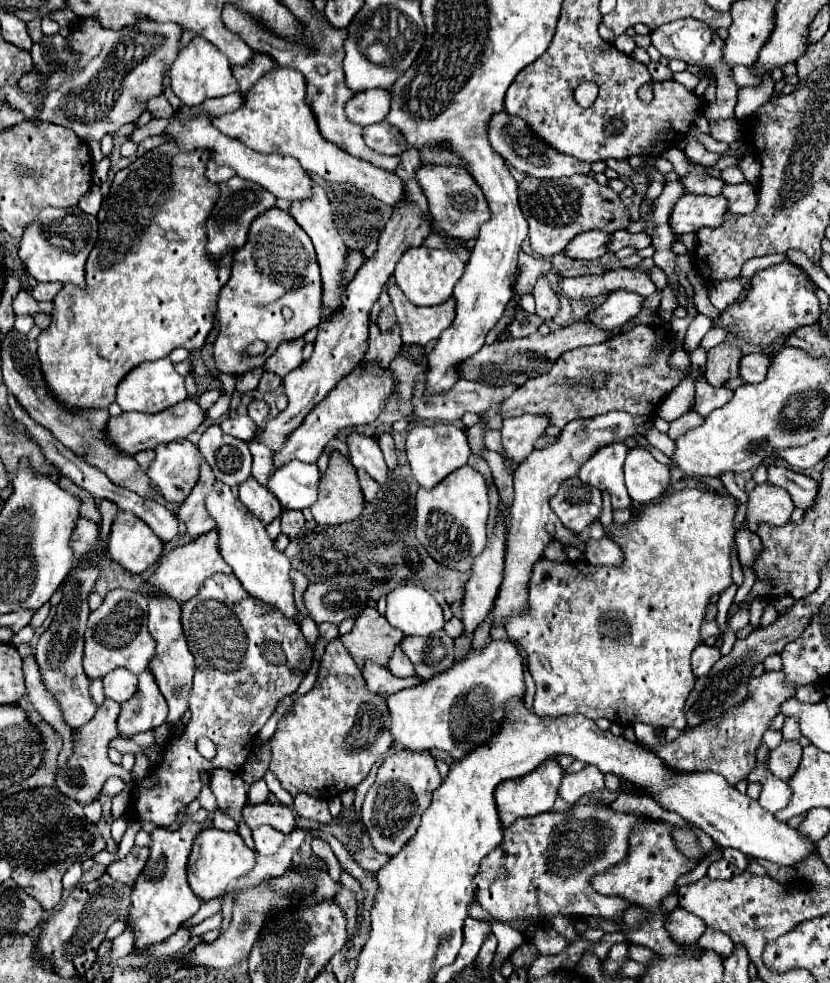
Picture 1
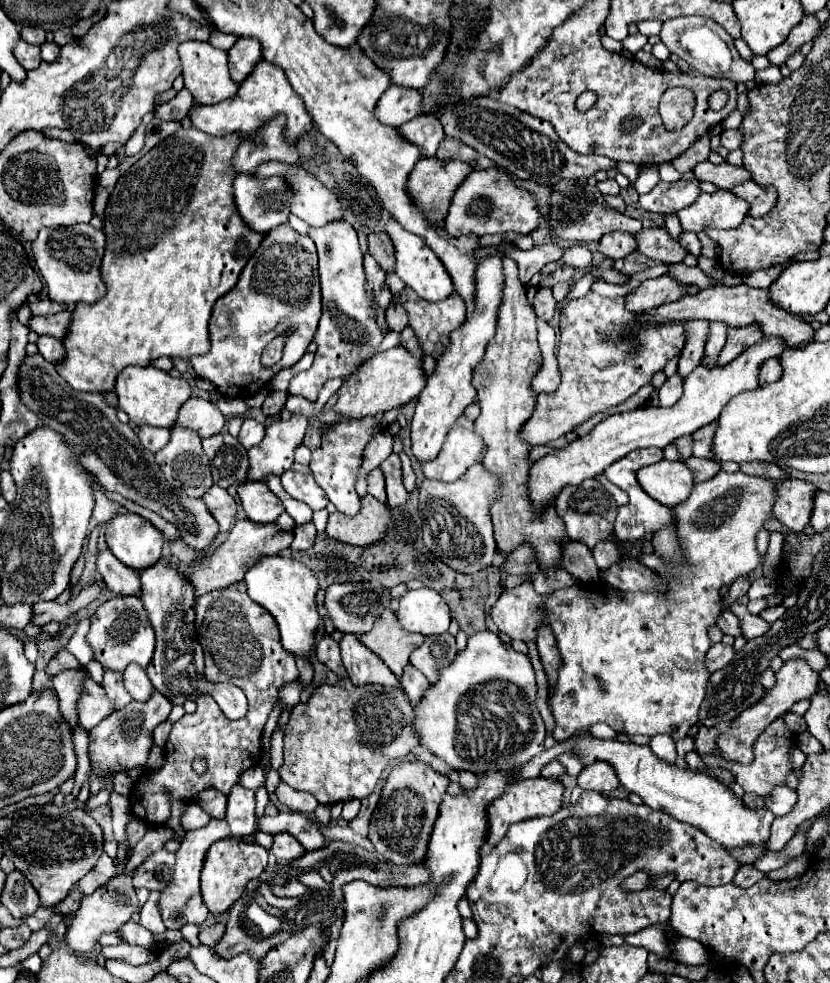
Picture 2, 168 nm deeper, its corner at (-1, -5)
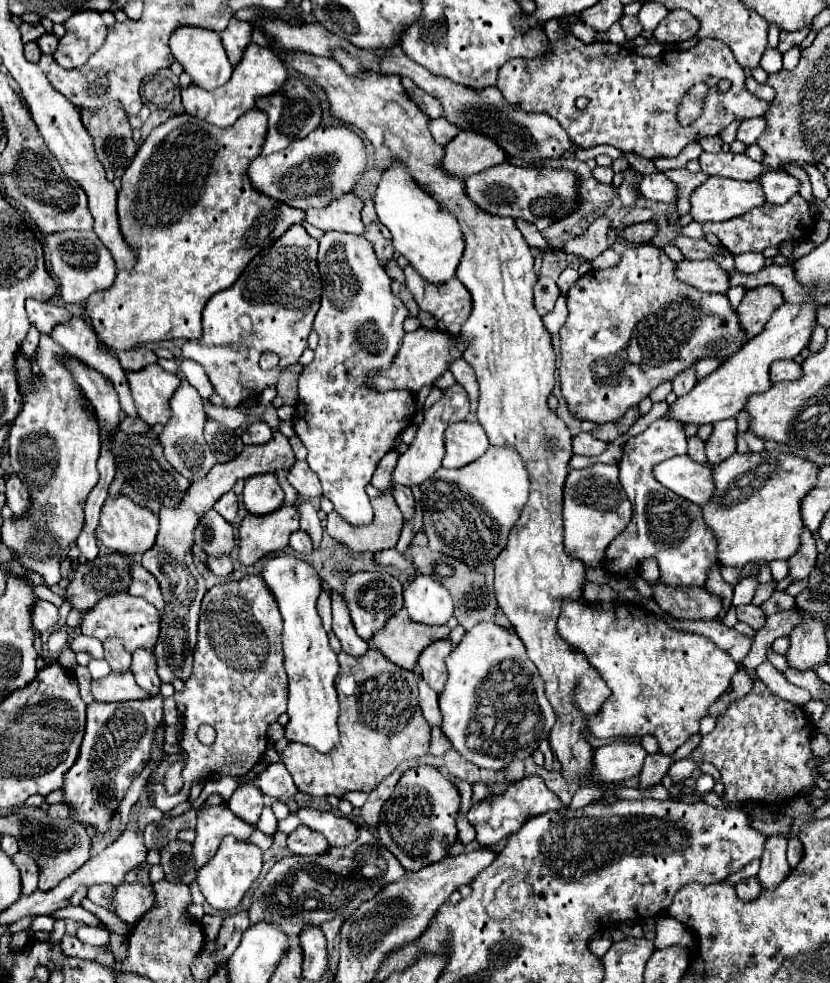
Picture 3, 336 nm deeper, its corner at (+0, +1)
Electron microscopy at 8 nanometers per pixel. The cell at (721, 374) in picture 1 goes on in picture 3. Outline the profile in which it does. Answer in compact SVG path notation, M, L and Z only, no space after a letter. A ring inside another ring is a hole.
M758 286L748 290L736 310L740 328L744 330L744 338L754 338L770 320L772 312L782 304L782 294L774 286Z

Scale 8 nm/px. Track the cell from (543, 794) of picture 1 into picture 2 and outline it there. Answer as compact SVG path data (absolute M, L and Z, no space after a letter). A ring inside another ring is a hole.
M531 778L523 782L515 782L505 788L505 792L495 798L489 808L487 808L487 820L489 820L489 830L487 830L487 844L497 846L503 836L507 834L509 826L521 820L537 818L537 816L551 816L561 808L561 796L563 796L563 786L559 786L557 780L553 778Z

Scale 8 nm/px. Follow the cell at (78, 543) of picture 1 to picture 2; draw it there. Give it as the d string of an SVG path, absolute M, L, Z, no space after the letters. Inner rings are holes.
M103 550L97 556L97 570L103 576L109 590L123 596L141 596L141 580L135 570L121 564L111 550Z

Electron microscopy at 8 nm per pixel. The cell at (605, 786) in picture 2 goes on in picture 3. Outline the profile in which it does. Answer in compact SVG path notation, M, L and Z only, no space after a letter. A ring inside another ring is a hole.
M608 744L594 750L592 756L592 782L616 784L634 778L642 770L646 750L640 744Z

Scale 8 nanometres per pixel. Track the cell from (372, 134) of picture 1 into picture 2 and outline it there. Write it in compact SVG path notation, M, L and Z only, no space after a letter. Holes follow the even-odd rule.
M417 116L407 124L399 126L403 136L425 150L425 156L435 156L441 140L445 138L443 126L435 116Z

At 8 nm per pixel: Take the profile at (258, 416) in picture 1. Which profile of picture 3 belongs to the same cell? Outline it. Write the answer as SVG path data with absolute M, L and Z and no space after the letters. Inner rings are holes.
M294 364L286 370L282 370L280 374L280 380L276 384L278 388L278 394L274 398L274 408L280 408L284 404L296 404L296 398L298 398L298 388L296 388L296 382L298 382L298 374L302 372L302 366L300 364Z

